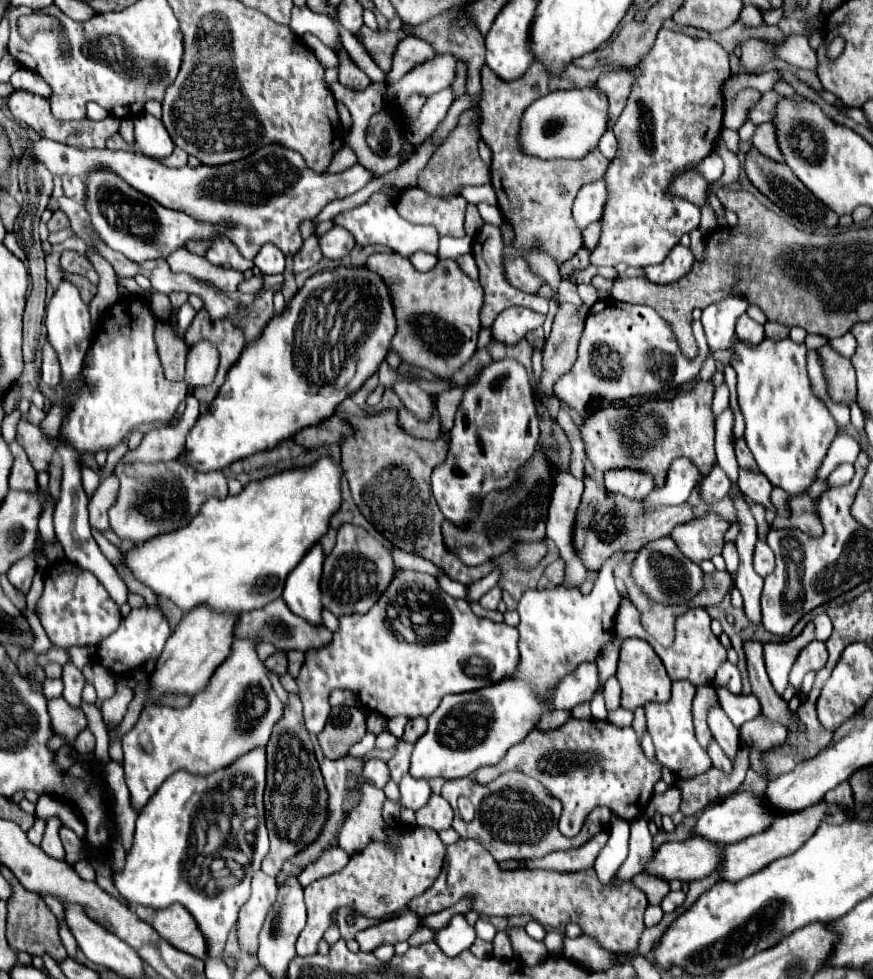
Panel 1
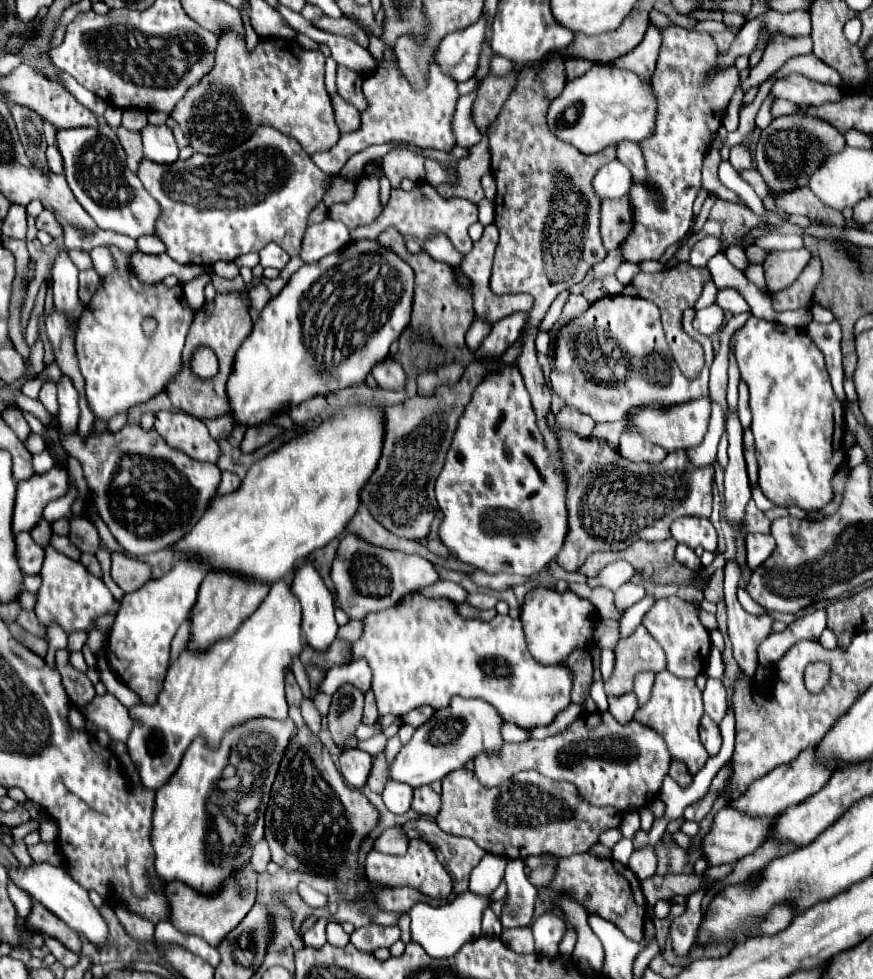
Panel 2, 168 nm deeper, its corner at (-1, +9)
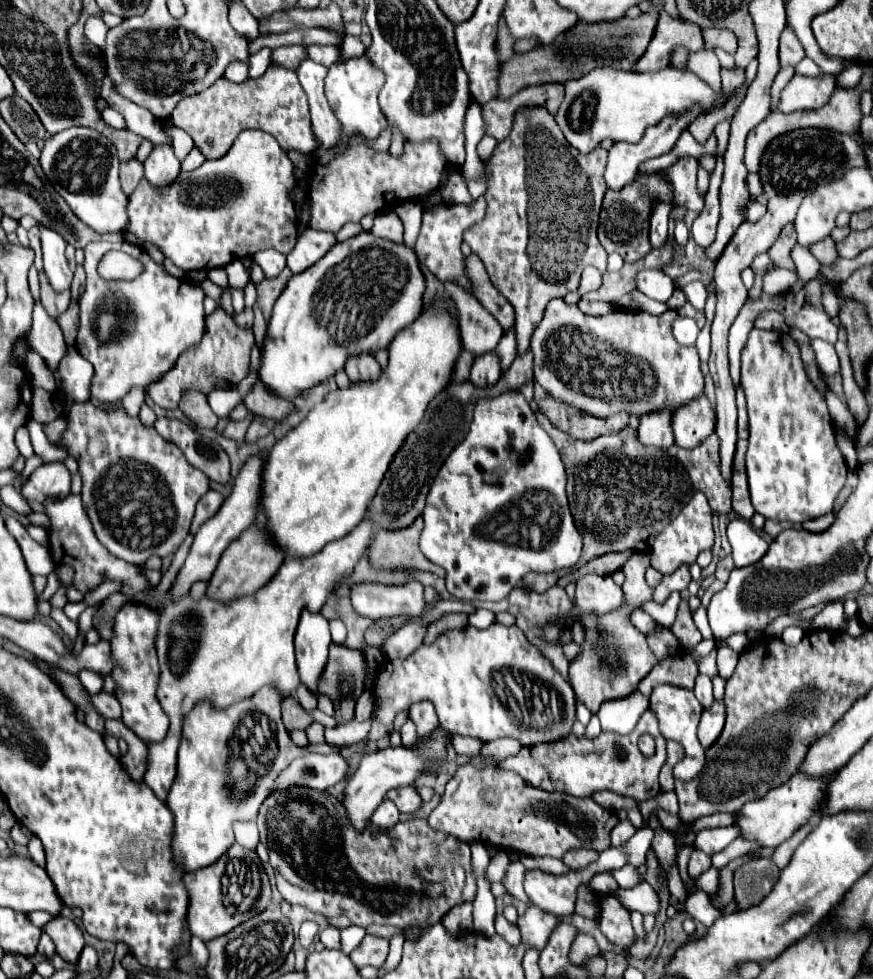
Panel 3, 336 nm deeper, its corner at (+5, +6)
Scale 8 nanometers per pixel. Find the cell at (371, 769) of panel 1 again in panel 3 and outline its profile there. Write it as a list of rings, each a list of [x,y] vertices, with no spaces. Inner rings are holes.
[[[307,753],[299,759],[295,759],[283,773],[279,773],[279,779],[275,779],[275,785],[269,793],[275,793],[283,787],[311,787],[317,791],[325,791],[331,785],[339,783],[347,773],[347,761],[337,755],[321,755],[321,753]]]

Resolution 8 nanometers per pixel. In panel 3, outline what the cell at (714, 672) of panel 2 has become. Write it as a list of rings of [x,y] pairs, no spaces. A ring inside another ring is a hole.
[[[735,634],[726,639],[725,641],[717,641],[716,640],[716,645],[715,648],[719,648],[723,645],[730,644],[730,647],[734,649],[736,652],[741,653],[747,647],[749,647],[749,639],[746,634]]]

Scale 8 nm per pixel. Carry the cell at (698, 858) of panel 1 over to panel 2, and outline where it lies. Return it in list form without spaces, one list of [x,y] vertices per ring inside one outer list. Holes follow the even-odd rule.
[[[725,806],[717,812],[717,816],[713,818],[711,830],[707,832],[707,836],[701,840],[699,850],[701,856],[711,864],[711,866],[721,866],[721,864],[731,864],[737,862],[739,858],[743,858],[745,854],[755,852],[767,838],[769,834],[769,818],[749,818],[741,812],[737,812],[731,806]]]

